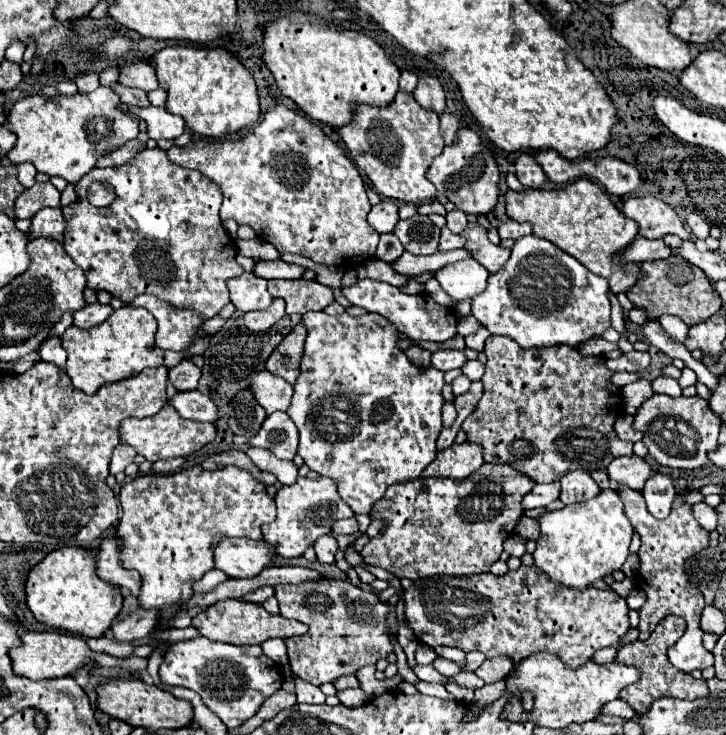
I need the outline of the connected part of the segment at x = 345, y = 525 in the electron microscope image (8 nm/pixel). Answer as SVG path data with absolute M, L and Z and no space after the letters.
M351 517L351 519L341 519L341 521L335 521L333 523L333 533L335 535L353 535L359 531L359 525L357 525L357 519Z

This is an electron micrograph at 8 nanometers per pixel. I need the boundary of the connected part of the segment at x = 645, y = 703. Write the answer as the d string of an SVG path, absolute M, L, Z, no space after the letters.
M669 615L667 619L661 619L661 621L659 621L659 625L655 627L655 631L651 633L651 637L649 637L647 641L629 643L629 645L625 645L625 647L619 651L619 655L617 655L615 661L625 663L625 665L633 665L633 667L637 667L637 669L641 671L641 679L639 679L637 683L629 685L627 689L623 689L623 693L621 693L621 699L627 701L627 703L637 711L637 715L645 713L645 711L651 707L651 703L653 703L655 699L659 699L659 697L699 699L699 697L707 697L707 695L709 695L709 689L707 689L705 679L693 679L689 673L683 673L683 671L675 669L675 667L669 663L669 659L667 659L667 649L679 641L679 637L683 635L685 627L687 627L687 625L683 623L683 619Z

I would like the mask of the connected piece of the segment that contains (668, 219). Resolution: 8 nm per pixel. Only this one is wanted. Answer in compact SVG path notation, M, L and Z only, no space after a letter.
M655 197L627 199L623 213L639 223L639 235L647 239L661 239L665 235L679 235L683 241L692 241L689 231L677 217L675 209Z

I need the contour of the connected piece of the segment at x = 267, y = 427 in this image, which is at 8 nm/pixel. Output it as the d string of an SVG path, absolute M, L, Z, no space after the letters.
M271 413L259 433L251 439L251 445L273 451L279 459L293 459L298 449L299 433L287 413Z

